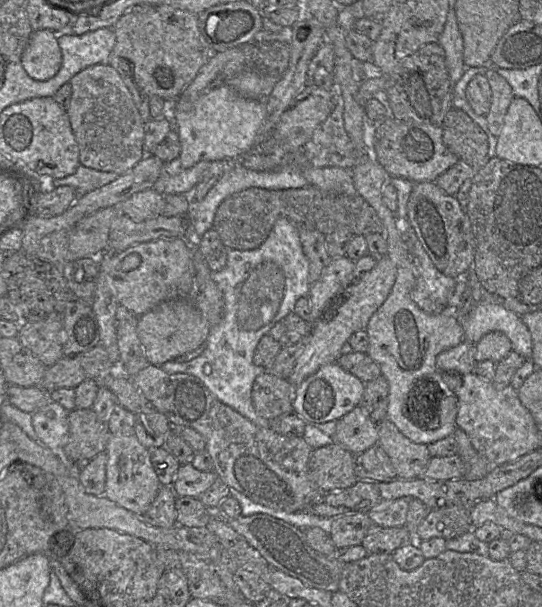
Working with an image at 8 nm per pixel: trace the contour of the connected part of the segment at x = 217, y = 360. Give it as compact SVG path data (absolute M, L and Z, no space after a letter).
M286 218L274 223L266 240L256 249L227 250L225 267L211 275L223 294L225 311L219 324L210 328L205 350L188 362L168 361L160 367L168 374L186 373L197 377L222 403L231 407L255 425L270 427L270 420L257 414L252 402L252 387L256 377L267 368L254 365L253 355L260 339L288 314L294 312L296 301L307 297L310 290L309 261L303 252L298 229Z

